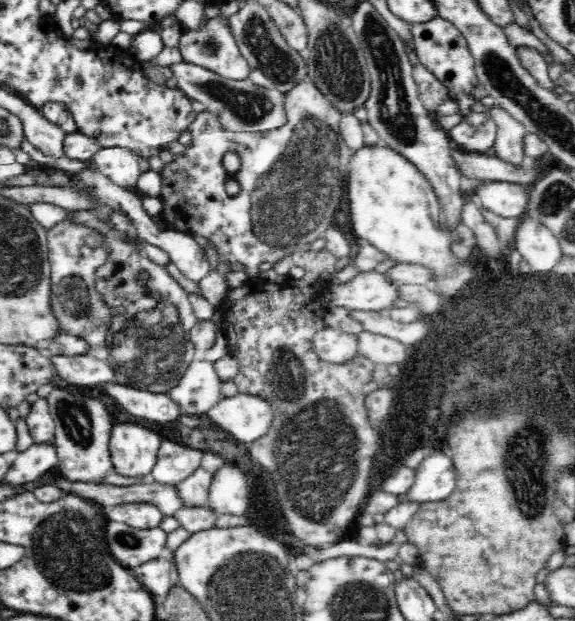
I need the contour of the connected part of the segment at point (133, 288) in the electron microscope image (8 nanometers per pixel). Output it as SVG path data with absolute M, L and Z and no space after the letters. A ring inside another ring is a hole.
M34 162L26 171L34 175L39 186L80 189L79 193L85 193L96 204L96 209L68 210L67 219L80 226L96 228L100 234L106 236L108 259L96 271L96 290L108 306L122 306L125 309L123 315L110 319L111 329L106 345L109 355L106 362L114 372L112 382L150 393L170 392L178 385L187 366L193 361L195 351L187 334L197 325L199 319L195 316L189 293L170 276L166 266L152 263L151 259L146 259L136 249L135 243L140 237L127 217L121 211L114 211L98 198L94 198L92 190L78 184L74 174L39 162Z

